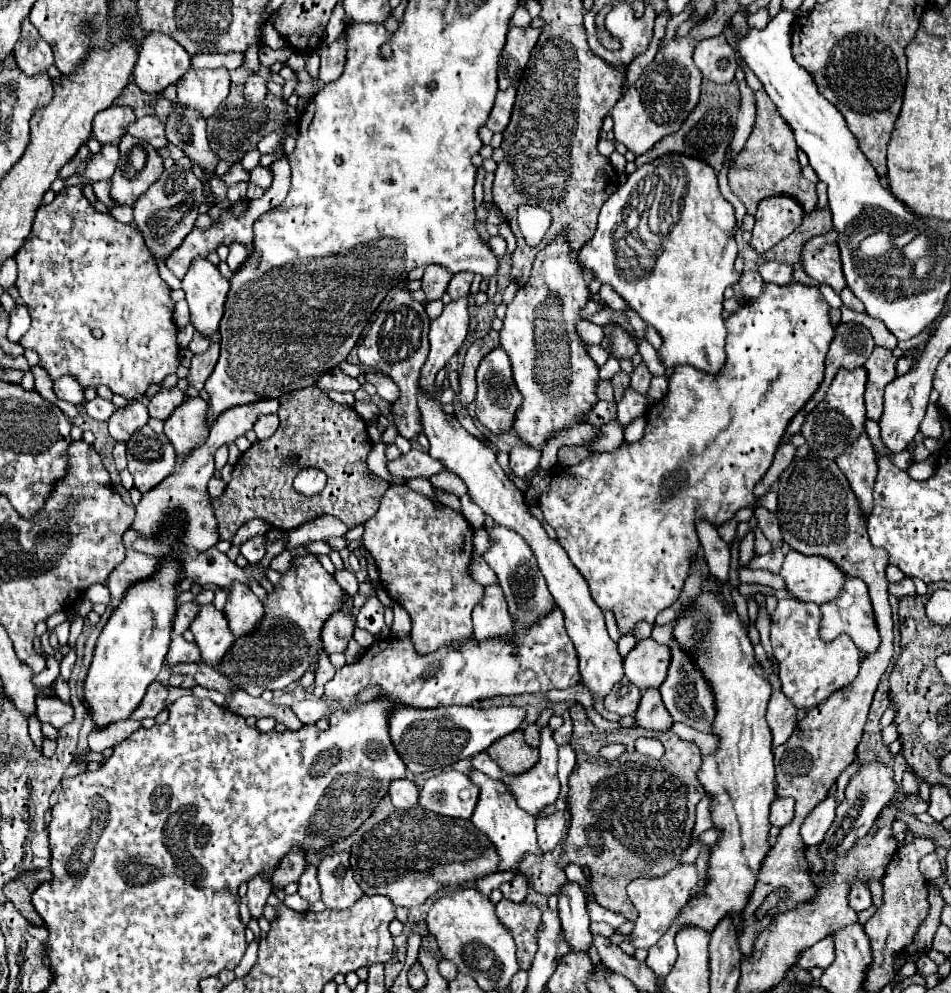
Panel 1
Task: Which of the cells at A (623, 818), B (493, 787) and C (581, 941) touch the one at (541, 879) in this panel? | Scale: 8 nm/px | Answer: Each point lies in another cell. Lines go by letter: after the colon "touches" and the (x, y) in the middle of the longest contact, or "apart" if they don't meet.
A: touches (557, 862)
B: touches (530, 854)
C: touches (561, 889)

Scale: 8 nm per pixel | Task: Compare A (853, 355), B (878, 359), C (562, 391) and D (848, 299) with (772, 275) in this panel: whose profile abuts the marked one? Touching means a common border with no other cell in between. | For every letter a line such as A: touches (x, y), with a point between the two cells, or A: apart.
A: apart
B: apart
C: apart
D: apart

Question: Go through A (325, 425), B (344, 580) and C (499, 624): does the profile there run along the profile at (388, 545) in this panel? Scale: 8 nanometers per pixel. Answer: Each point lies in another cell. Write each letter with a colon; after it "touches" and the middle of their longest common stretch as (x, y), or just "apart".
A: touches (378, 506)
B: apart
C: touches (472, 610)

